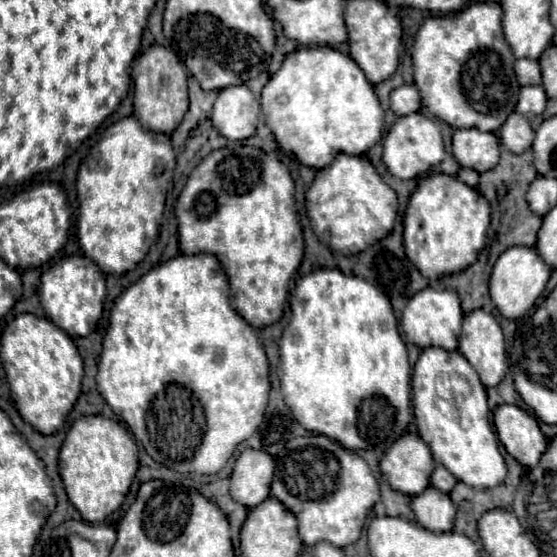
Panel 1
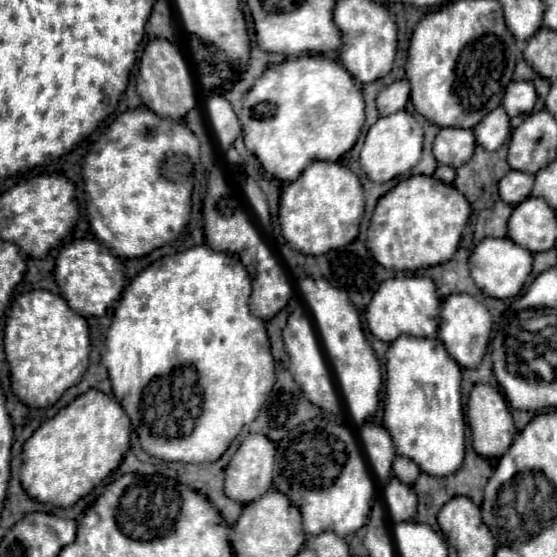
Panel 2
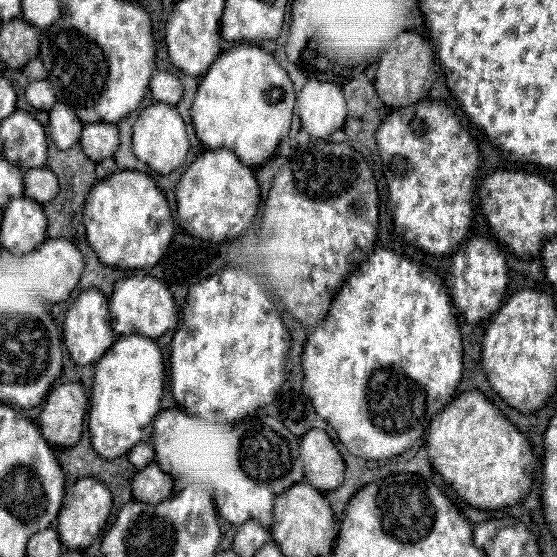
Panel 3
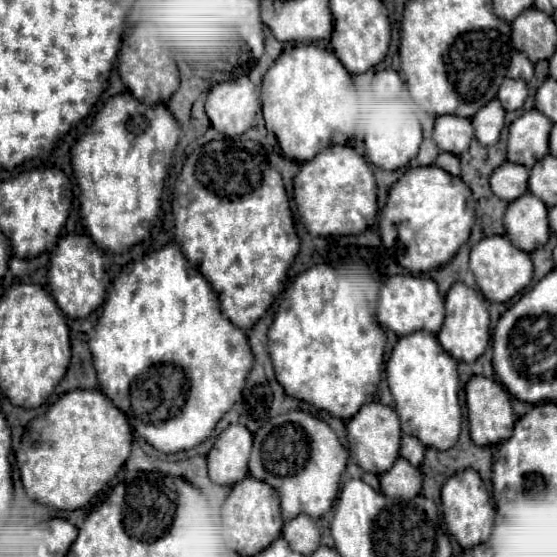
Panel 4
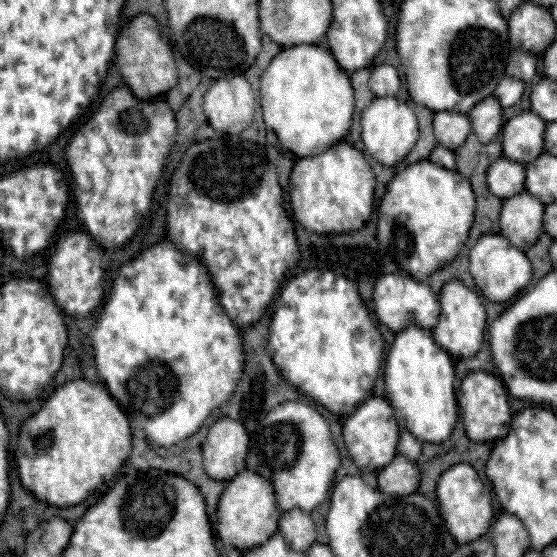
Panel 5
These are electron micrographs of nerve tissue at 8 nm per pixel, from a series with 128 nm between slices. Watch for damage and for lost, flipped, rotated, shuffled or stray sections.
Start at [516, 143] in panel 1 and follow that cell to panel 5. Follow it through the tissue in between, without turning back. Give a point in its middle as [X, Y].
[486, 117]

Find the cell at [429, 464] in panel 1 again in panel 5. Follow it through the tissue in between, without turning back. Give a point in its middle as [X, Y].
[372, 434]

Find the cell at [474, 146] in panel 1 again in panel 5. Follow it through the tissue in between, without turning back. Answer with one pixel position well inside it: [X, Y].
[452, 128]

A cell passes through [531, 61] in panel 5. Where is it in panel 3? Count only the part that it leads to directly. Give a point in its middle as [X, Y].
[34, 70]

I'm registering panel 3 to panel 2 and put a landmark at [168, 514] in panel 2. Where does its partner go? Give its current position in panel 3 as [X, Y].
[385, 513]

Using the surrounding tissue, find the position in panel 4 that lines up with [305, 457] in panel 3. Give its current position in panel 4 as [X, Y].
[251, 457]

